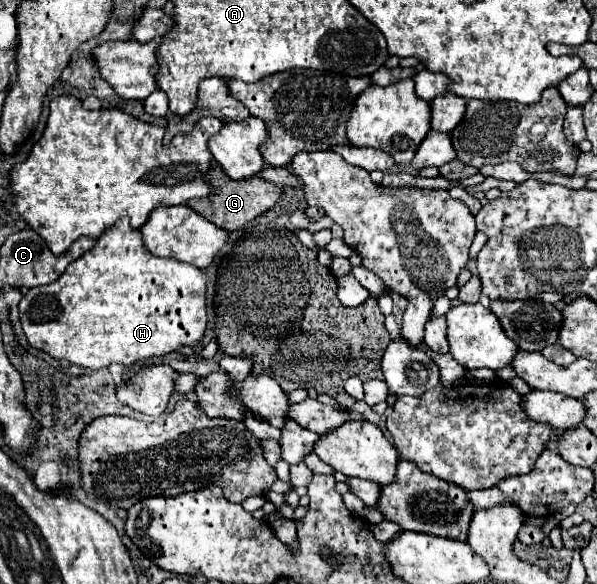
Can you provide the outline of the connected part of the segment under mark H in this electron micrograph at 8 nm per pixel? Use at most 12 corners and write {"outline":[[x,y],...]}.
{"outline":[[127,217],[19,303],[89,369],[195,347],[207,275]]}

